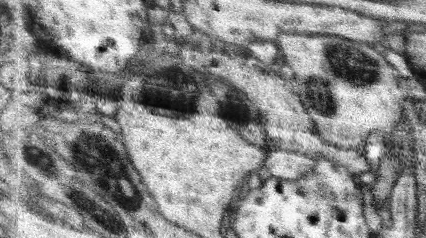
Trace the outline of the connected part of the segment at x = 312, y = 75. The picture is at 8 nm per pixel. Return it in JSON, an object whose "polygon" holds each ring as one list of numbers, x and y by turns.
{"polygon":[[283,33,277,42,282,46,282,61,295,71,294,81,299,95,315,119,318,133,326,141,344,149,360,150,369,145,371,133,382,131,385,132,385,143,389,146,391,135,405,121,405,99,410,97,410,87,405,84,406,78,399,73,399,69,387,61,385,54,369,44,335,34]]}

